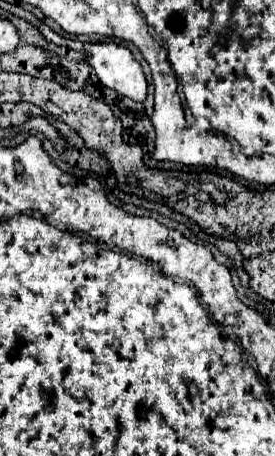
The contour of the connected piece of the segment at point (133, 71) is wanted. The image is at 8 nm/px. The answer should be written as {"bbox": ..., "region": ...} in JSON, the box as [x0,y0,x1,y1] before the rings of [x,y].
{"bbox":[85,43,147,101],"region":[[[85,43],[87,61],[101,83],[133,101],[145,101],[147,79],[133,53],[119,43]]]}

